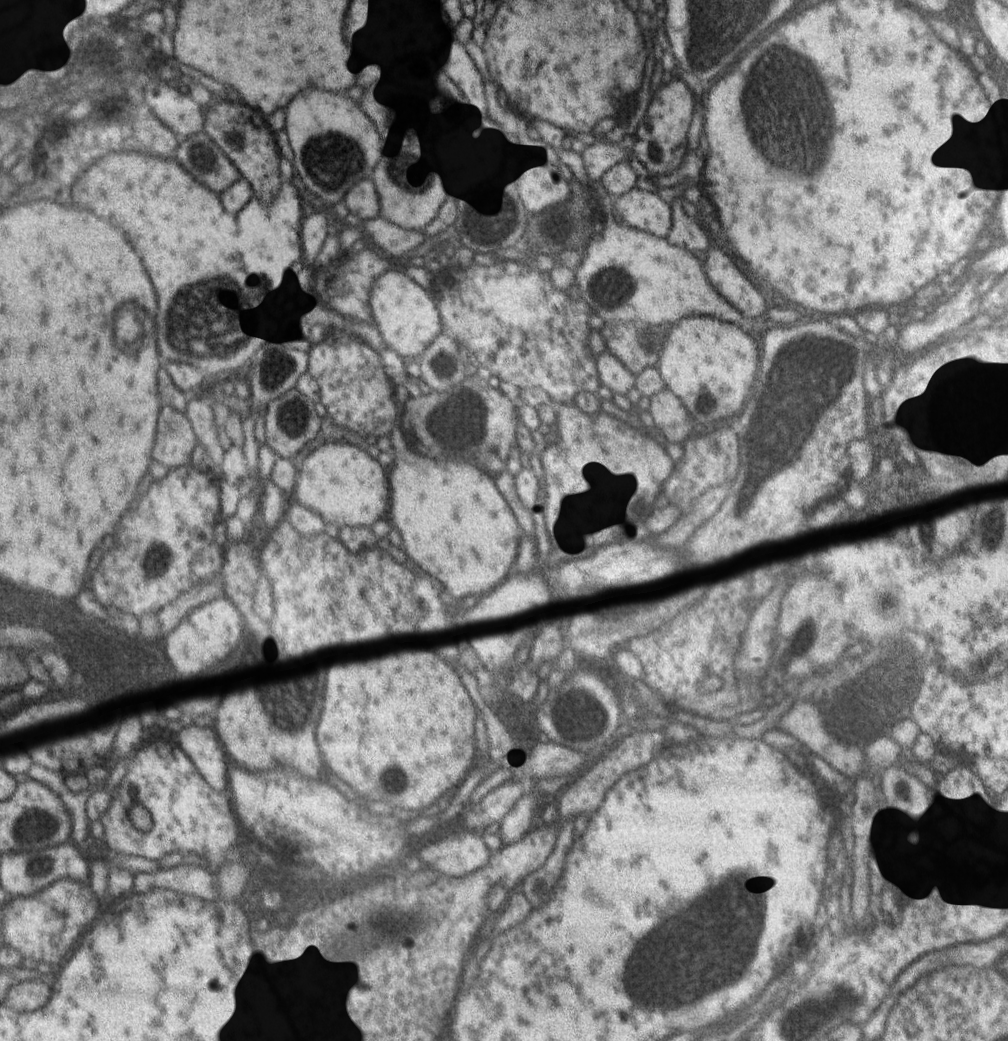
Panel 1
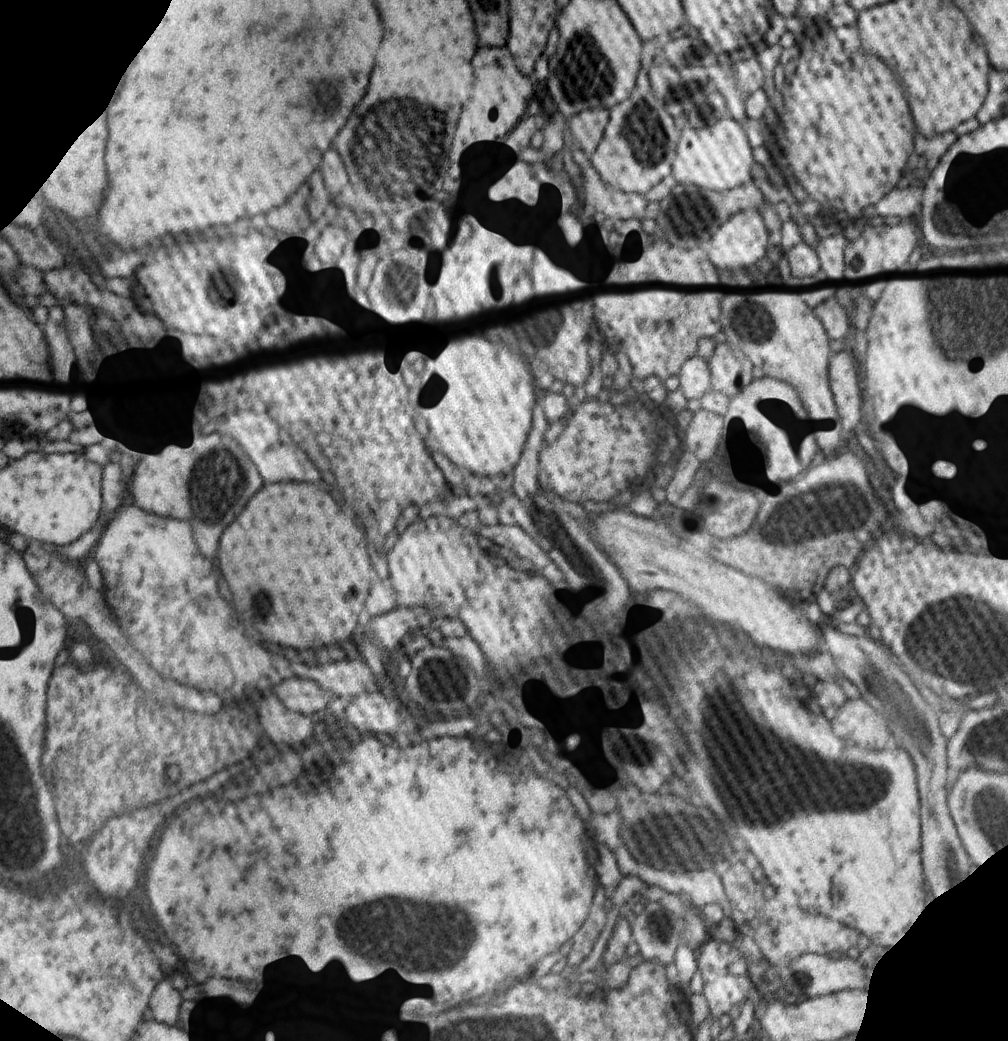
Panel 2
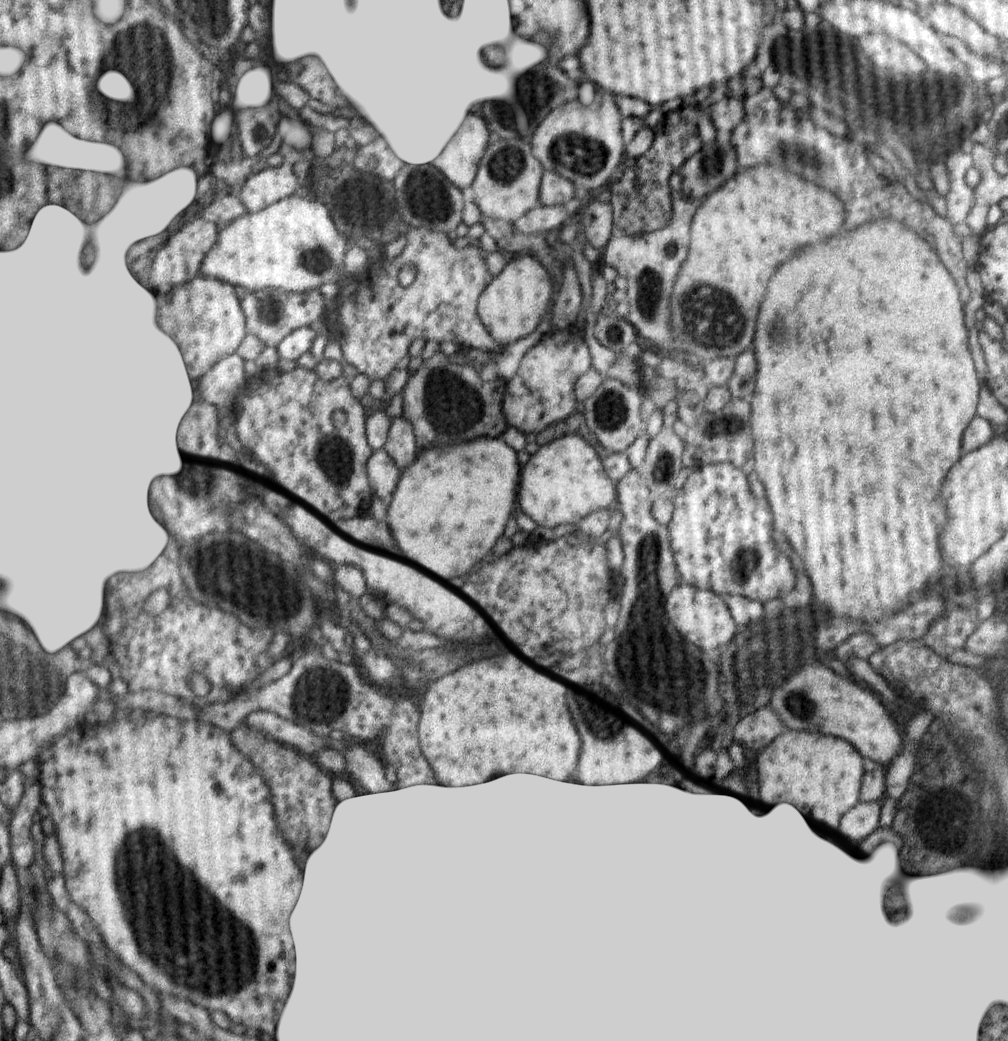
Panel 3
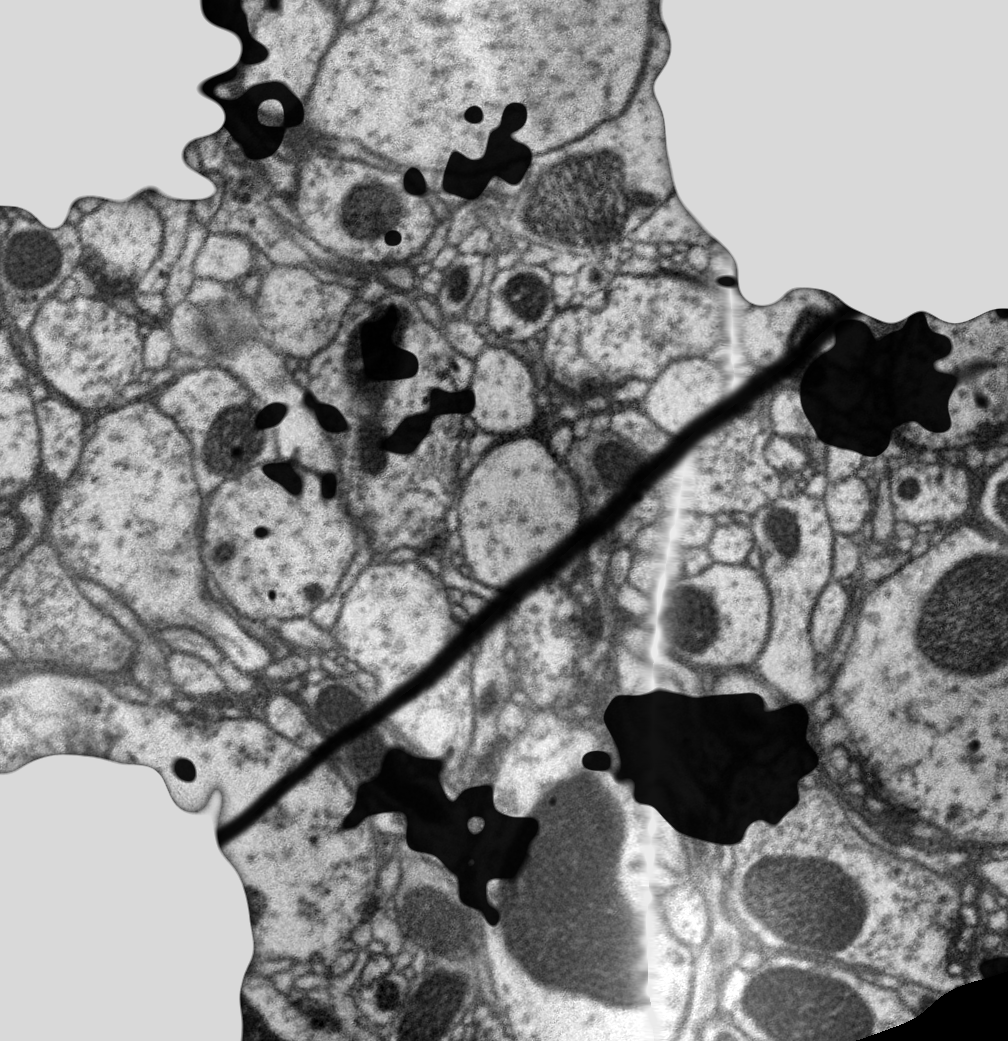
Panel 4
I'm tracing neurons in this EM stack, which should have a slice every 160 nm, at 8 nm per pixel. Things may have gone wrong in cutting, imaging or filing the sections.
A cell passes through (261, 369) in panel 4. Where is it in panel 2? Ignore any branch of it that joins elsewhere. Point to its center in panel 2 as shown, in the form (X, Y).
(277, 458)

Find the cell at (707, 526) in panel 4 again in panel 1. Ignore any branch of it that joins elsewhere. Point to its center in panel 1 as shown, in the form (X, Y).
(618, 378)

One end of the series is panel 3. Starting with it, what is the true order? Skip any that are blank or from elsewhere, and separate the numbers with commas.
3, 1, 2, 4

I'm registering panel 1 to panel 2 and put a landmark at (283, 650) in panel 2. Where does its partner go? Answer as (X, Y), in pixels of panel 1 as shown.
(433, 796)

